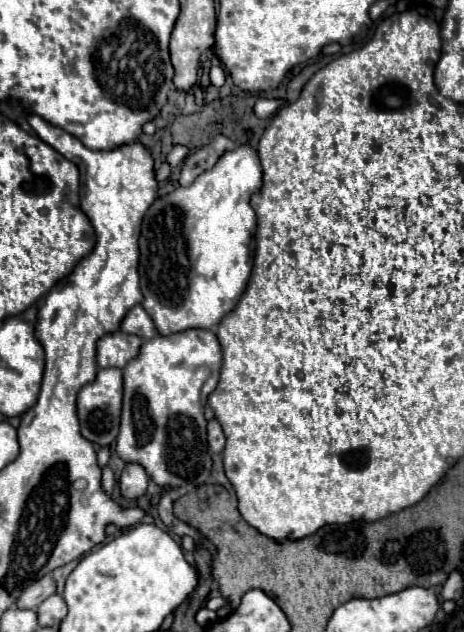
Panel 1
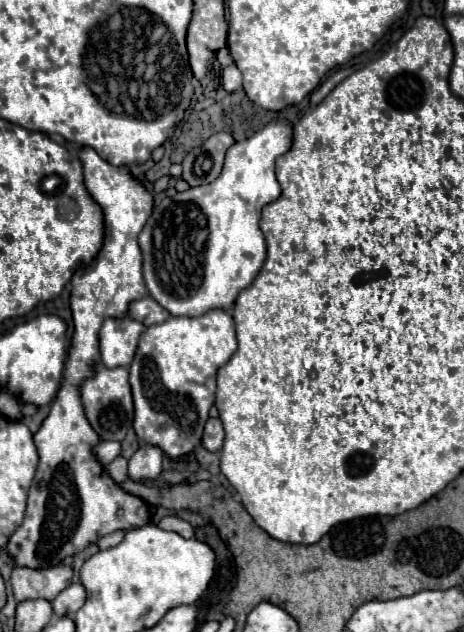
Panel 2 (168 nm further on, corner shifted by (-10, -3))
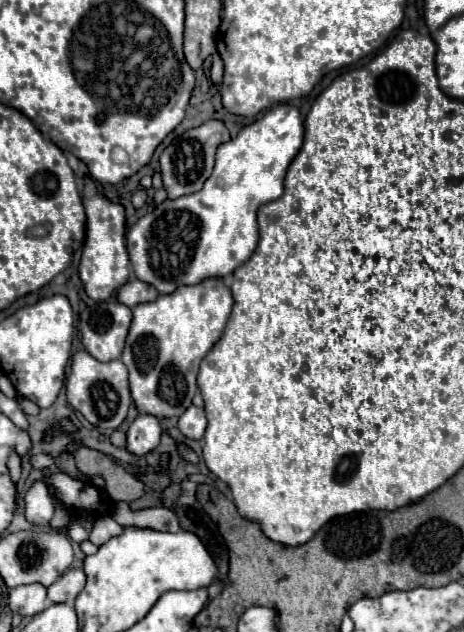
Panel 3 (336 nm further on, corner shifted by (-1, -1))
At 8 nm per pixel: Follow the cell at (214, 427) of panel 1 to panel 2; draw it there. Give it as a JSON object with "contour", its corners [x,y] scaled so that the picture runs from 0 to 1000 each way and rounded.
{"contour":[[[448,663],[444,679],[440,679],[440,695],[435,704],[448,714],[474,714],[483,704],[483,676],[474,663]]]}

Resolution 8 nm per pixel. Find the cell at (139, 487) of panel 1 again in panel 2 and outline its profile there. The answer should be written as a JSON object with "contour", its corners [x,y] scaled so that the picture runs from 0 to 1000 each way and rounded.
{"contour":[[[306,701],[276,733],[276,755],[289,761],[336,758],[349,745],[349,714],[341,707]]]}

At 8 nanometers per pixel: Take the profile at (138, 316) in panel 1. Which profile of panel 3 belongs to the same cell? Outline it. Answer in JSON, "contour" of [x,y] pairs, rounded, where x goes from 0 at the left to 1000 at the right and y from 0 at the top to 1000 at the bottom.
{"contour":[[[282,438],[274,448],[265,448],[252,457],[252,473],[256,479],[274,483],[274,486],[291,486],[295,479],[317,479],[317,476],[334,476],[338,473],[338,457],[325,454],[325,448],[308,448],[295,438]]]}

